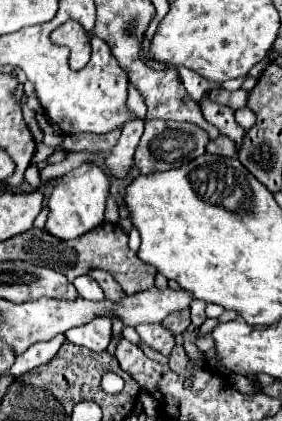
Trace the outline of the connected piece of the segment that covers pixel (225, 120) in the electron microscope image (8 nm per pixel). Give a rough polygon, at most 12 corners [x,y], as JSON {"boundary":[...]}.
{"boundary":[[206,94],[200,110],[206,122],[220,134],[232,138],[236,146],[244,136],[234,120],[234,110],[210,102]]}

